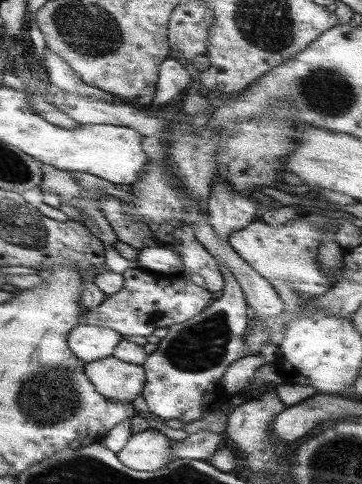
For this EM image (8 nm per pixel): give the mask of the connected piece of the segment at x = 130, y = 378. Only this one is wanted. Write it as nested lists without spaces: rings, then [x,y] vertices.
[[[113,356],[85,363],[84,372],[102,396],[116,402],[132,403],[146,382],[143,365],[122,362]]]

